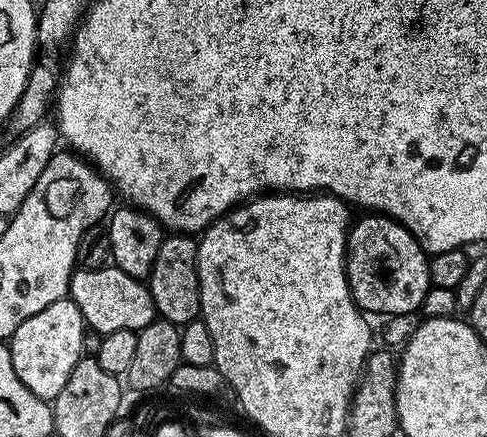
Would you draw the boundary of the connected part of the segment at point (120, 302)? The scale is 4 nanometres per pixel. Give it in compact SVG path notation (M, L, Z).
M111 264L93 270L73 270L68 293L72 302L78 304L78 312L82 312L85 327L89 331L97 330L97 335L100 336L123 330L138 332L158 318L156 305L147 285L139 278L126 276L122 268Z

